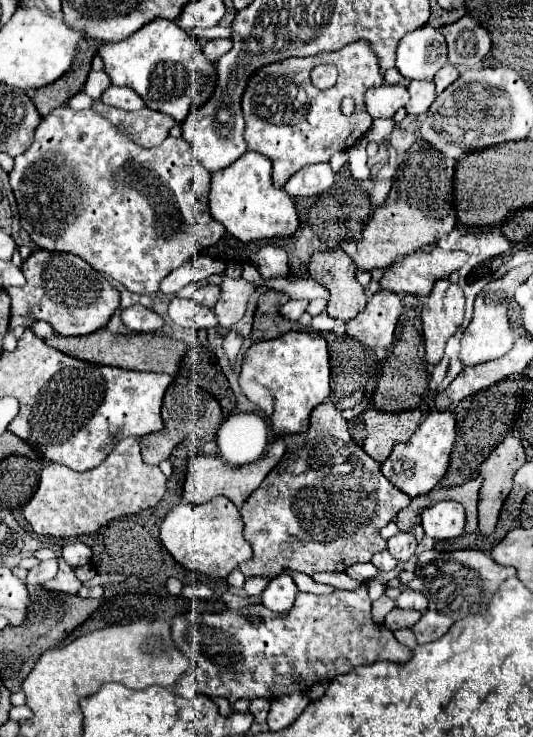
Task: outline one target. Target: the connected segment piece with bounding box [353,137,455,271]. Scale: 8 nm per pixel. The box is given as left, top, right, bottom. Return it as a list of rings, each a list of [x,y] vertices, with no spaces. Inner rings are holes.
[[[415,137],[413,145],[405,153],[403,163],[397,167],[389,197],[385,199],[385,203],[381,207],[375,209],[375,213],[371,215],[369,223],[363,229],[363,235],[359,239],[359,251],[353,257],[359,269],[363,269],[363,271],[371,271],[371,269],[377,269],[377,267],[385,269],[393,261],[403,257],[403,253],[411,253],[411,247],[433,245],[437,239],[441,239],[441,237],[445,237],[453,231],[453,227],[455,227],[453,171],[455,171],[455,161],[453,159],[441,157],[439,151],[433,151],[433,147],[429,143],[423,143],[423,139]]]

